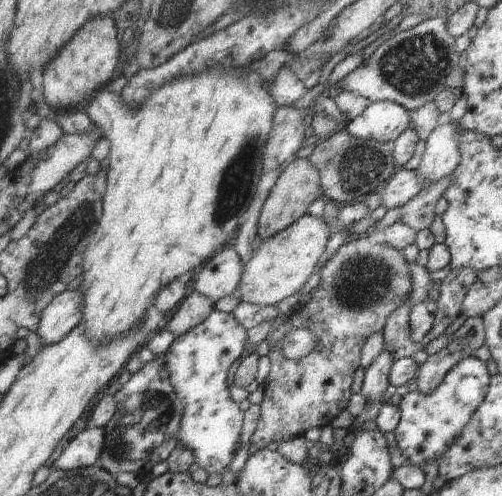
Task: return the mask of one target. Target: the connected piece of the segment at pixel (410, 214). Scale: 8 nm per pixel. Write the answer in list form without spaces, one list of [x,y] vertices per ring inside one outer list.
[[[454,172],[436,183],[430,183],[418,197],[403,205],[399,221],[410,225],[416,232],[431,229],[436,219],[436,203],[440,201],[440,197],[444,197],[444,191],[450,185]]]

